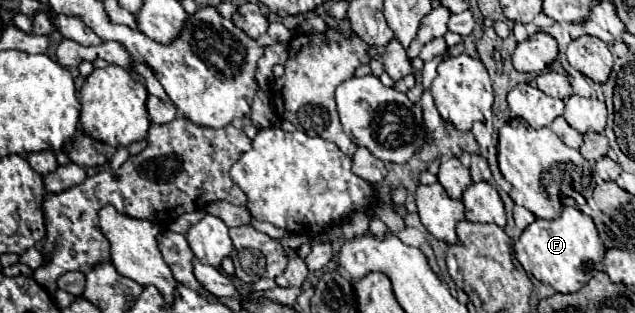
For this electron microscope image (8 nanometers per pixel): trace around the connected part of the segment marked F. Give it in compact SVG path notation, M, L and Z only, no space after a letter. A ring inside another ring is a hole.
M564 207L558 219L536 219L534 223L530 223L522 231L513 250L521 265L532 265L532 275L542 283L552 285L558 293L580 291L592 279L594 273L604 269L602 259L606 253L606 247L598 237L594 221L576 207Z

